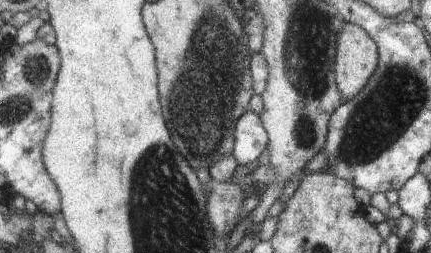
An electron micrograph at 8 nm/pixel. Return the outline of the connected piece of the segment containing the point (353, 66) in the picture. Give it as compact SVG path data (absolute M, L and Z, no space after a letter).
M345 23L336 53L336 83L343 100L353 99L364 91L380 63L375 39L355 23Z

